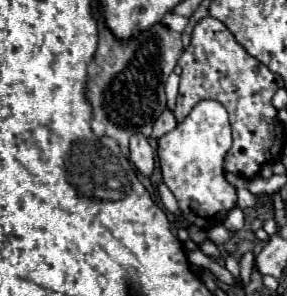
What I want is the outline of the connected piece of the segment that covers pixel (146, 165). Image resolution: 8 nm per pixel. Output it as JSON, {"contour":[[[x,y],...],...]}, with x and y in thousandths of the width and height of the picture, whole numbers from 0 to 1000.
{"contour":[[[470,449],[456,470],[456,544],[470,551],[470,564],[505,591],[526,598],[533,564],[540,564],[540,517],[519,490],[519,470],[498,463],[491,449]]]}

